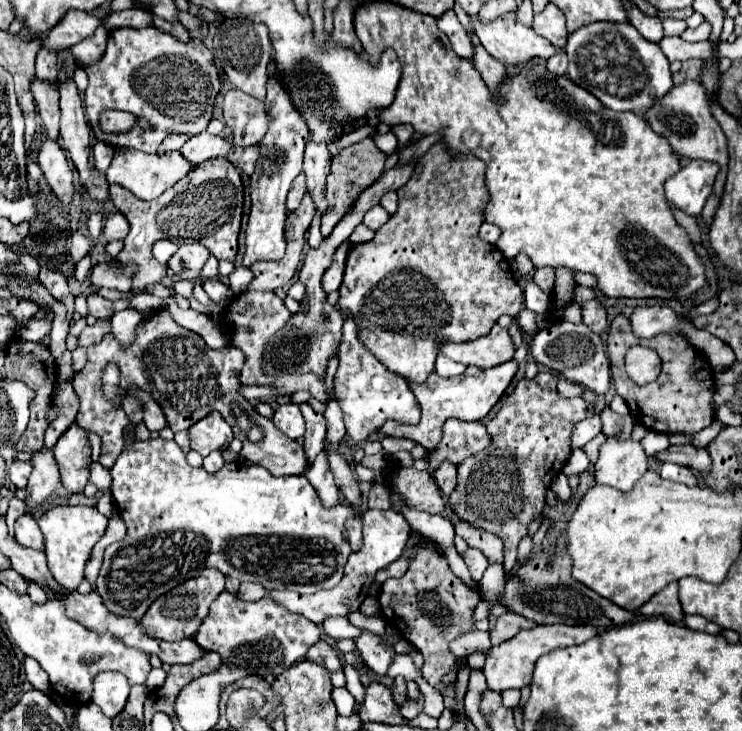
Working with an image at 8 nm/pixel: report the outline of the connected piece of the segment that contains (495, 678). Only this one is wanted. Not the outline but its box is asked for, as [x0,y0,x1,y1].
[484,624,598,692]

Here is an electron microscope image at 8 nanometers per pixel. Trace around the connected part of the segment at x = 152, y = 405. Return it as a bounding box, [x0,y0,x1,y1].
[144,400,168,432]

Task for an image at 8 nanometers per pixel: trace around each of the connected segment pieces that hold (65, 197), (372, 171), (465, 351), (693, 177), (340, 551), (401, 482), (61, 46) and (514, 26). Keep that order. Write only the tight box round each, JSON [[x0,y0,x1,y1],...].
[[38,140,74,204],[322,138,386,238],[440,324,516,368],[666,160,720,216],[96,438,352,618],[388,468,444,514],[44,10,102,50],[472,12,556,66]]

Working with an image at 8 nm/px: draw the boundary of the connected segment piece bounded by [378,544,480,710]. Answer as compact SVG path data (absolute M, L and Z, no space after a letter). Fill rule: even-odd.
M422 544L414 552L412 564L402 578L386 580L382 584L378 602L382 610L382 618L388 624L396 626L402 636L414 644L414 648L424 656L422 674L444 698L446 708L456 710L456 682L450 686L442 684L442 678L458 666L458 658L450 652L450 642L456 640L460 634L468 634L476 628L474 622L474 608L480 600L480 594L468 588L448 566L446 558L436 554L430 544Z

